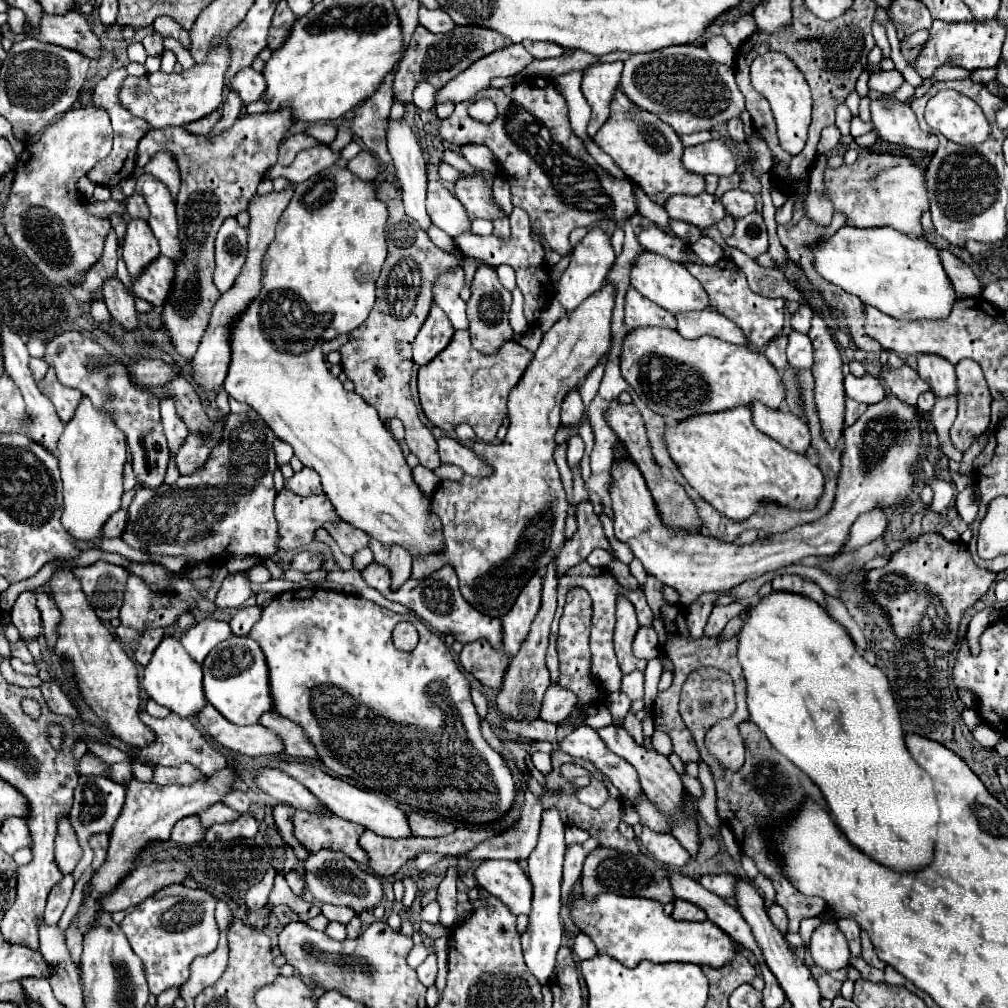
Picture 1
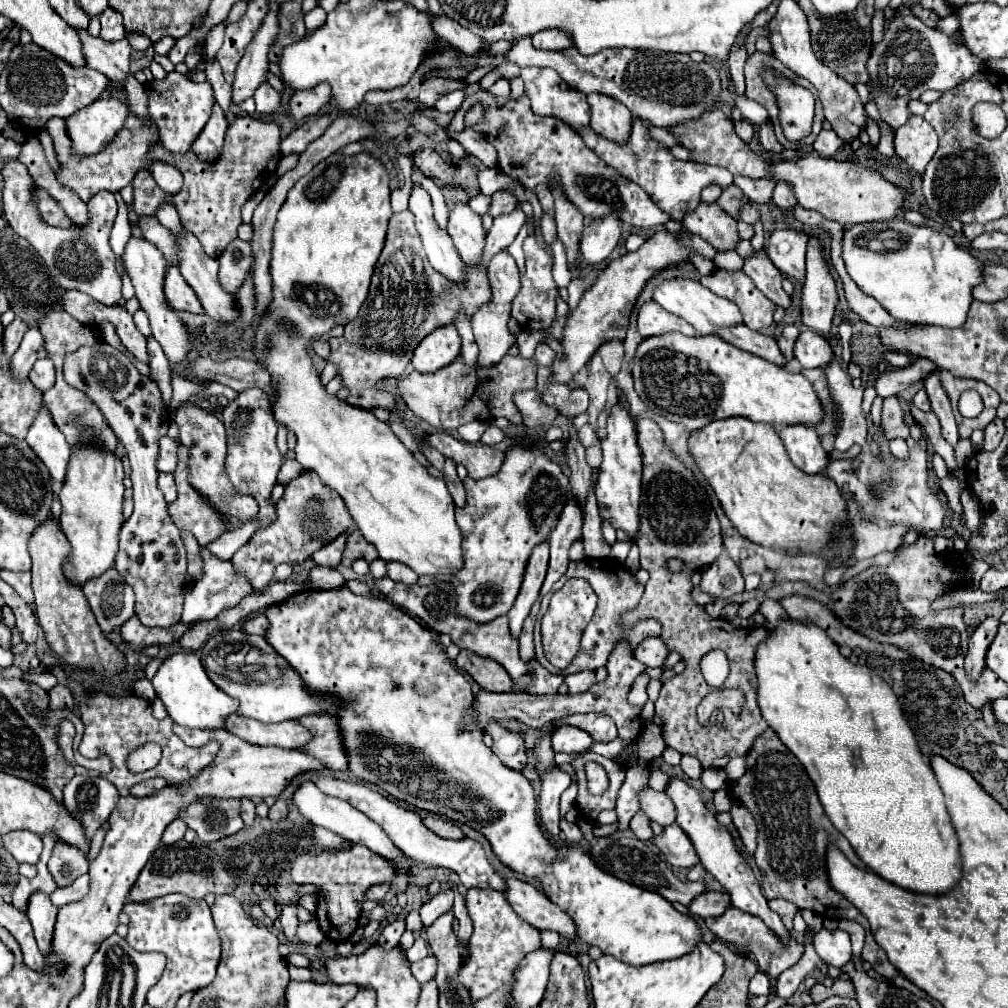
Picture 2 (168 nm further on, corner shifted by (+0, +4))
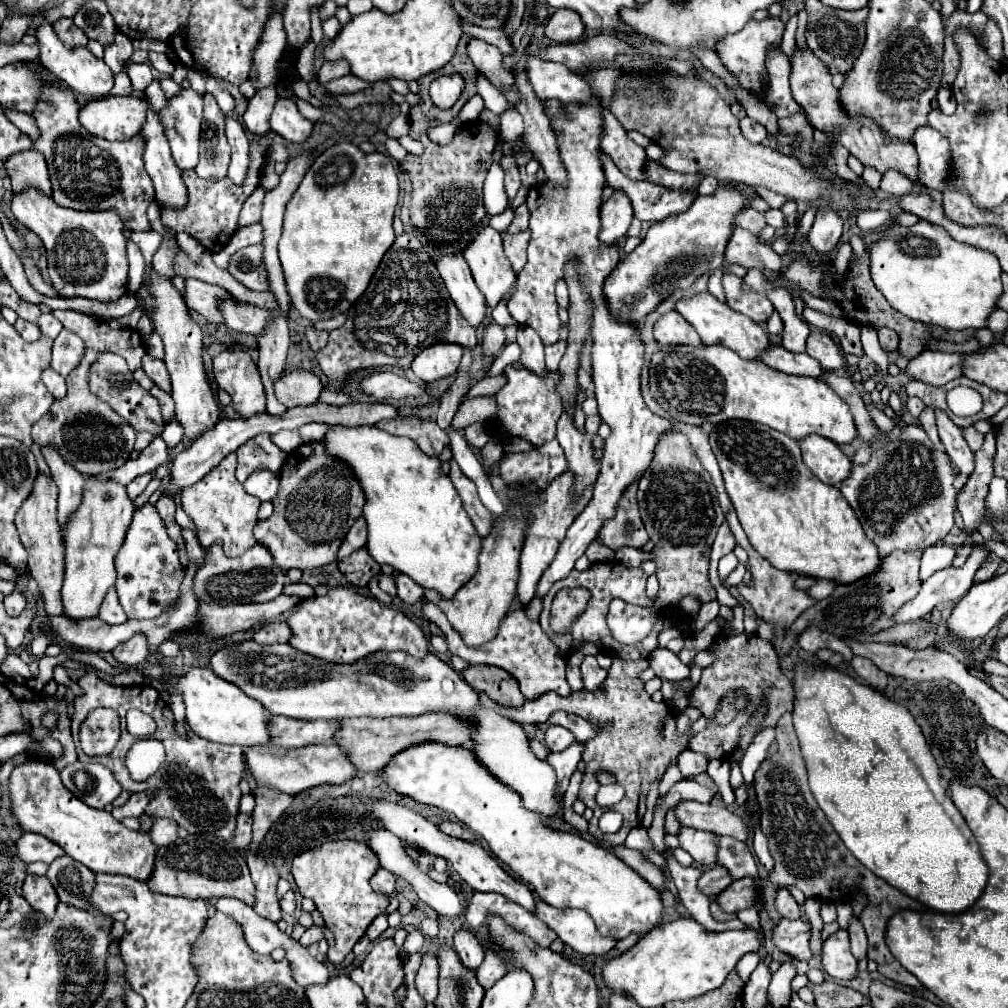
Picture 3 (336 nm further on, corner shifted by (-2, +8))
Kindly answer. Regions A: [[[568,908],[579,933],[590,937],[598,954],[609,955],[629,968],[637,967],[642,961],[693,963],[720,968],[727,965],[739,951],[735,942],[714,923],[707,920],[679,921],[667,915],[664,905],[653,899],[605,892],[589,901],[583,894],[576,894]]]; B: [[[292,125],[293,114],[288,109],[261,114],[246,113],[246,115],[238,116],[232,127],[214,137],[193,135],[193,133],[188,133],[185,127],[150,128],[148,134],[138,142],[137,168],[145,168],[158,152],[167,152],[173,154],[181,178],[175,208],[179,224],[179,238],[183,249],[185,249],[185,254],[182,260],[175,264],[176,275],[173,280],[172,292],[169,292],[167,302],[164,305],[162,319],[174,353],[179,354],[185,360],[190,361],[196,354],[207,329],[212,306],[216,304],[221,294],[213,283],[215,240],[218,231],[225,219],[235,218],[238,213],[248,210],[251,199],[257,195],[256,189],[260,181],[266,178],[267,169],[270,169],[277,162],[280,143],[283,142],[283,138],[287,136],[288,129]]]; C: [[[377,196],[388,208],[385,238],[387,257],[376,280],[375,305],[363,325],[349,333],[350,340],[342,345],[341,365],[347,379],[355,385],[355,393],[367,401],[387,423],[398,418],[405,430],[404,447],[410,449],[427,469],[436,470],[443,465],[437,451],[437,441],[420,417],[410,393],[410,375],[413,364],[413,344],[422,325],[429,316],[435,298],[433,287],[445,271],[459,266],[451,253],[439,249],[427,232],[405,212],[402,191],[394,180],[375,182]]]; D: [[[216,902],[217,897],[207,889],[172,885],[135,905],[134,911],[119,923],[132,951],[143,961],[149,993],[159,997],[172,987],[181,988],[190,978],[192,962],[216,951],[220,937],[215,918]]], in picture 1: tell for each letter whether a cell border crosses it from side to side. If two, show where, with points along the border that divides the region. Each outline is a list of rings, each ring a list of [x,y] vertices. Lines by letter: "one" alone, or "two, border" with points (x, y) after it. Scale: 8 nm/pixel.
A: one
B: one
C: one
D: one

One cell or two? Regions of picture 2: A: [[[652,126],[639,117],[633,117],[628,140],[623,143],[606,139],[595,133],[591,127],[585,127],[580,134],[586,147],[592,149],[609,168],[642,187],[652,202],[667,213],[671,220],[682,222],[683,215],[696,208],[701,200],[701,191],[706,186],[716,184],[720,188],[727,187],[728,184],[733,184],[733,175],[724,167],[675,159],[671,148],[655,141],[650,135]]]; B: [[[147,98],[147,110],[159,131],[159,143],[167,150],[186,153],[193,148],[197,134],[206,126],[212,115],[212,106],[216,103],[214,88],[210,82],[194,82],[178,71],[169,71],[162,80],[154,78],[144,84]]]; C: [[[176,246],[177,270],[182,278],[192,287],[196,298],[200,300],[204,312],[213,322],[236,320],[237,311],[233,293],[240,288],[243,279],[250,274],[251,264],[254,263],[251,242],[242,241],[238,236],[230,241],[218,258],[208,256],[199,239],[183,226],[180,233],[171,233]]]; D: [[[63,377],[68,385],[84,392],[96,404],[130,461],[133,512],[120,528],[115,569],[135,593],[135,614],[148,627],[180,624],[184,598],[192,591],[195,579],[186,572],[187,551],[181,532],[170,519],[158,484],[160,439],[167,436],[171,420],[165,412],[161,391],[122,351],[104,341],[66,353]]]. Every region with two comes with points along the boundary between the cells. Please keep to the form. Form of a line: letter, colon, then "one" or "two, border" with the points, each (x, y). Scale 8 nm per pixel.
A: one
B: one
C: two, border (218, 258), (217, 281), (225, 290), (232, 294)
D: one

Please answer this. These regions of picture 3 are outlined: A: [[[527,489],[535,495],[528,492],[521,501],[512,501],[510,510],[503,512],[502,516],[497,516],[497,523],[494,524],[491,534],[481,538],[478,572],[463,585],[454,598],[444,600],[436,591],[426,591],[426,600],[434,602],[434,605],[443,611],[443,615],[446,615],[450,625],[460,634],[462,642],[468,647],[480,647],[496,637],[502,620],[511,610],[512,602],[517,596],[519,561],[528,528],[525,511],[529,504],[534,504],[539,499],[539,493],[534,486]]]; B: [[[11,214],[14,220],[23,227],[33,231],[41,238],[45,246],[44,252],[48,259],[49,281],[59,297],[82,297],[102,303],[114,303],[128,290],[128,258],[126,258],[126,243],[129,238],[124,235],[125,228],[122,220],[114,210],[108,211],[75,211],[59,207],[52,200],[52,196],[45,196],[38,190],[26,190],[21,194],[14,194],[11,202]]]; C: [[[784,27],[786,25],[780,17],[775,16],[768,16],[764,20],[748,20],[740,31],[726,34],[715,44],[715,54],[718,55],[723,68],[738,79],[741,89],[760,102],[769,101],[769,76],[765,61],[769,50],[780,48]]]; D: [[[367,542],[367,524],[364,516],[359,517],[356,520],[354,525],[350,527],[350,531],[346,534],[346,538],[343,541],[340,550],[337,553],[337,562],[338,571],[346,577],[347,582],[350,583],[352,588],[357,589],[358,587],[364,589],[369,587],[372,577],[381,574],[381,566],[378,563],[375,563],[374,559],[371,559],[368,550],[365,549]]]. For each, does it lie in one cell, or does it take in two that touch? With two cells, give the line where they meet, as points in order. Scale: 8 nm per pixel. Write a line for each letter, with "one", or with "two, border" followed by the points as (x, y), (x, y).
A: one
B: one
C: one
D: two, border (364, 548), (357, 548), (337, 560)

